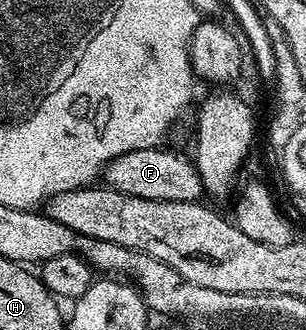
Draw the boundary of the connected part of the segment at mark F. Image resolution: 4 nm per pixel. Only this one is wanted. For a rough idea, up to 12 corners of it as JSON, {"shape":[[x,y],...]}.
{"shape":[[166,147],[105,166],[109,189],[143,199],[199,201],[195,163]]}

